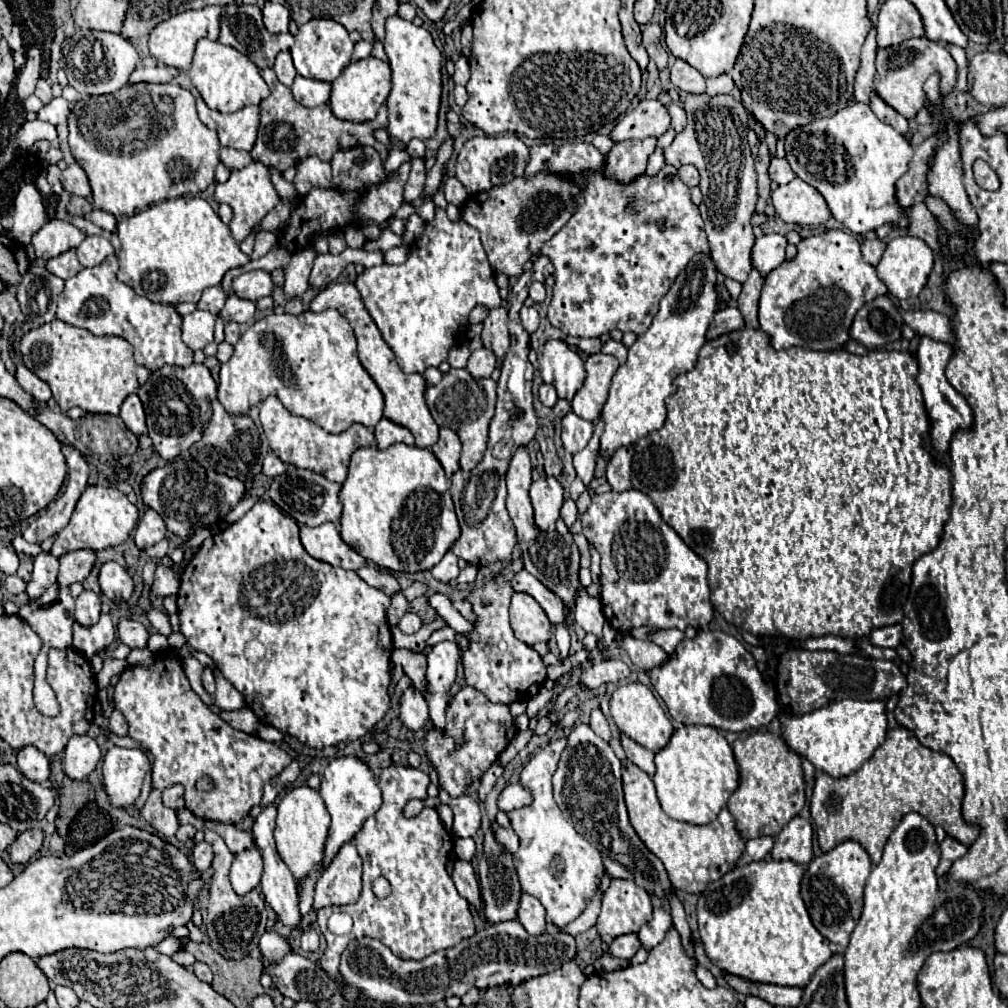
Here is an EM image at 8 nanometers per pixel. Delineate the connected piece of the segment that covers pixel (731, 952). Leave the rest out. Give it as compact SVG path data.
M756 861L742 869L732 869L720 879L708 883L698 899L698 933L706 955L732 975L740 975L750 981L806 987L814 971L832 957L830 941L818 933L812 925L806 905L800 895L800 881L804 865L794 861Z

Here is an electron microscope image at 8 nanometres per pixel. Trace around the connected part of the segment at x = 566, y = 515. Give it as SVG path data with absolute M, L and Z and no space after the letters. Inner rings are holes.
M572 499L564 501L564 505L562 505L562 509L560 509L560 517L562 517L562 521L564 521L568 527L572 527L572 523L578 519L578 509L576 509L576 505L574 505Z

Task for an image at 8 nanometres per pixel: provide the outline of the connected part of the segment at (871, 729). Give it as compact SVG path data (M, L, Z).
M842 699L806 715L778 715L782 739L800 757L806 757L818 771L832 777L846 777L870 755L886 737L886 701L856 701Z

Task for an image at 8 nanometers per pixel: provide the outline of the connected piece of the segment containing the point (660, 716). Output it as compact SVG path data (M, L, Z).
M626 683L616 687L610 699L610 713L616 727L622 733L626 733L628 737L632 737L636 743L644 745L650 751L660 751L662 747L666 747L666 743L670 741L670 735L674 733L674 727L668 721L666 713L662 711L660 703L656 701L654 693L642 683Z

